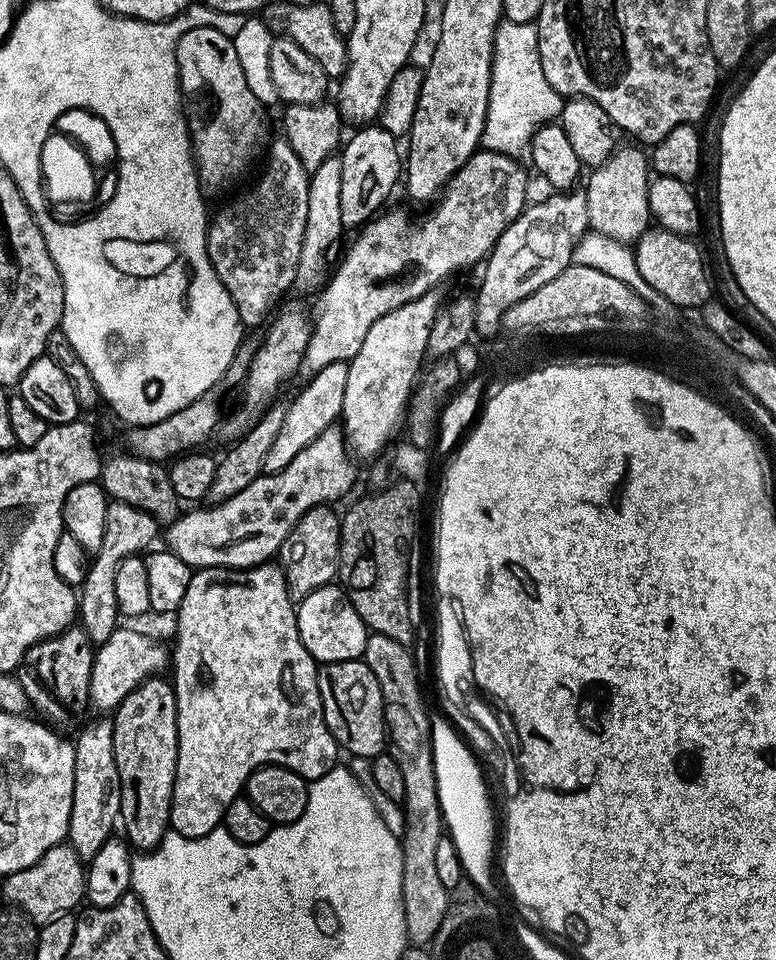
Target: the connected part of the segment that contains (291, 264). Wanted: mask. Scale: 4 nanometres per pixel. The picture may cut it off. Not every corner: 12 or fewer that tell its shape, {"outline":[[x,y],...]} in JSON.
{"outline":[[282,138],[208,221],[241,325],[294,283],[309,173]]}

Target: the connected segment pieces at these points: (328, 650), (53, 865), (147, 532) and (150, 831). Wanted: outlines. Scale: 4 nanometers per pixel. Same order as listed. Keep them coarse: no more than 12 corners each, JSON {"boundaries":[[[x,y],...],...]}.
{"boundaries":[[[343,588],[298,601],[298,634],[317,662],[363,657],[370,635]],[[56,844],[3,877],[4,896],[49,924],[85,899],[85,861]],[[112,500],[102,546],[78,588],[78,624],[94,646],[122,617],[118,566],[156,540],[146,510]],[[149,678],[114,710],[120,818],[136,850],[172,823],[176,689]]]}

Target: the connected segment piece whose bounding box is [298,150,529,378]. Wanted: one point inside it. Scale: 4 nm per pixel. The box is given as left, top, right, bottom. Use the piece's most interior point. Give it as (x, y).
(393, 261)

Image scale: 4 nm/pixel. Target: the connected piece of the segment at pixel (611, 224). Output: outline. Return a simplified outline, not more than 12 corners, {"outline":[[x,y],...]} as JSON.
{"outline":[[617,147],[587,173],[589,229],[629,246],[650,227],[650,160]]}

